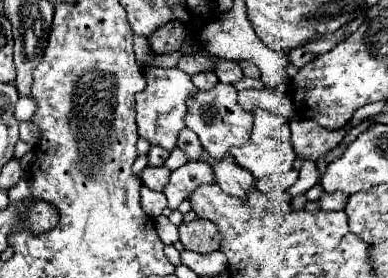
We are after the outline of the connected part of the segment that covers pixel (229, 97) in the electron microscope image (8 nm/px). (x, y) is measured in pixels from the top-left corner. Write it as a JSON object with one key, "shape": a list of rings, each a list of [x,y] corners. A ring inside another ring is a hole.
{"shape":[[[217,83],[213,89],[207,91],[195,91],[187,99],[187,115],[185,115],[185,125],[197,133],[203,149],[213,157],[213,159],[223,159],[231,147],[247,143],[251,137],[251,125],[253,125],[253,115],[247,113],[245,109],[239,107],[237,103],[237,89],[233,85],[223,85]]]}

